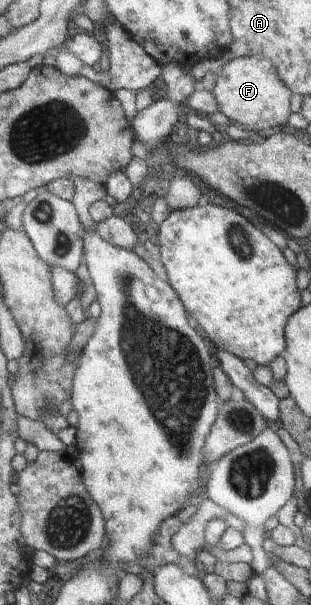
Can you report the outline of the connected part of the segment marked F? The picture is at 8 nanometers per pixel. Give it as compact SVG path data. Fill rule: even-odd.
M261 56L237 57L224 63L215 73L211 95L217 111L246 131L266 134L271 127L287 122L292 114L289 109L291 91L279 81L275 67Z

